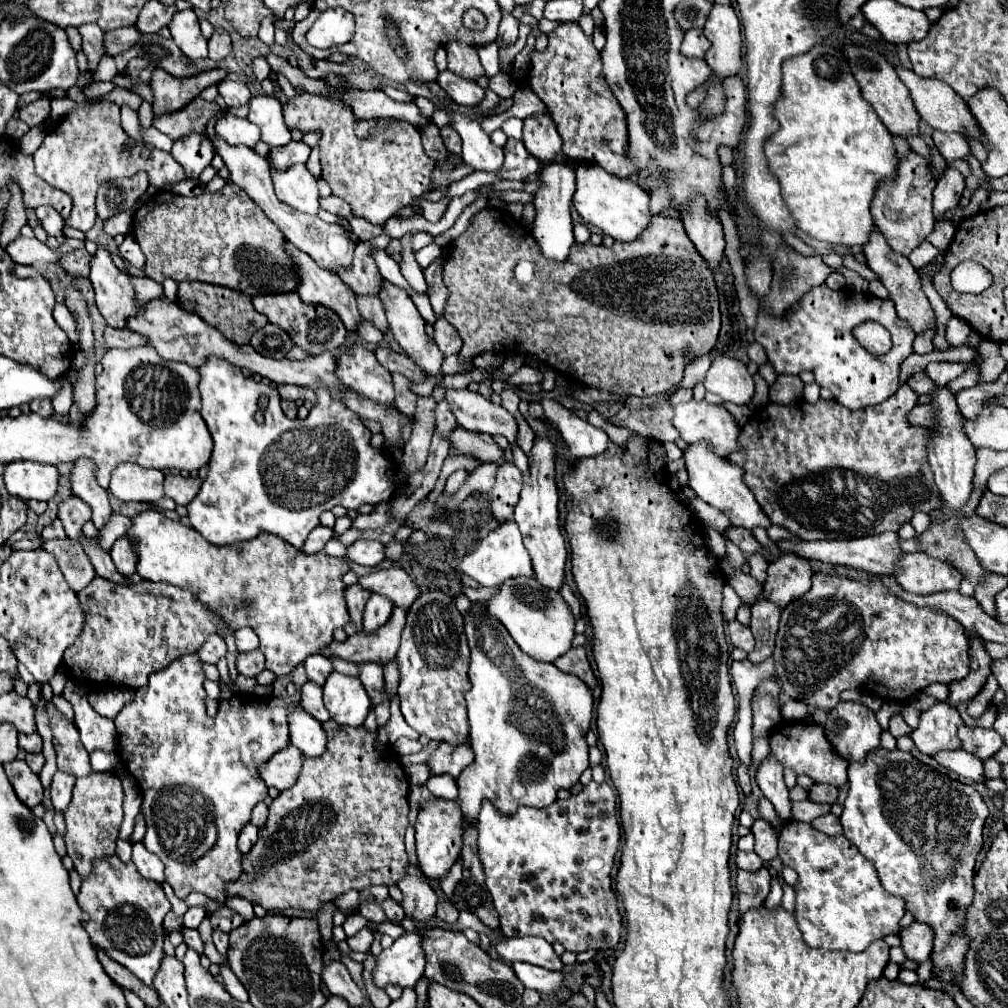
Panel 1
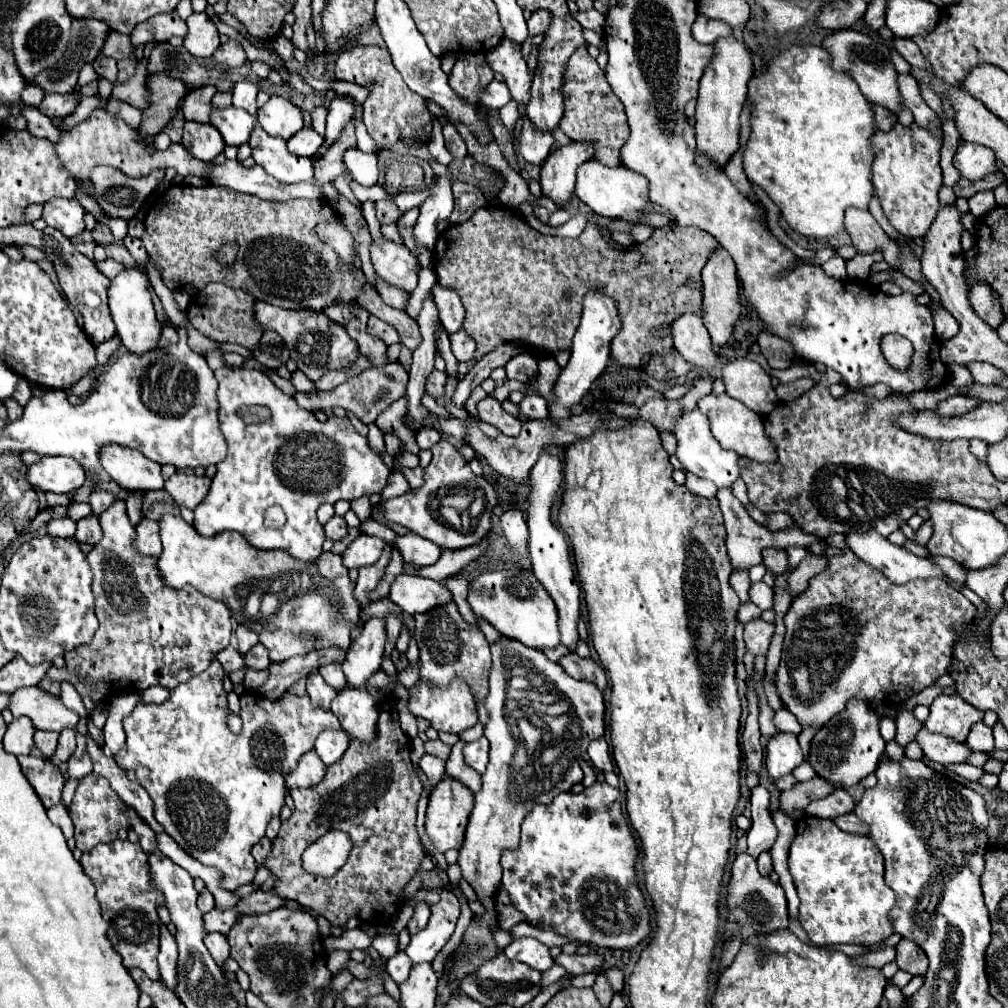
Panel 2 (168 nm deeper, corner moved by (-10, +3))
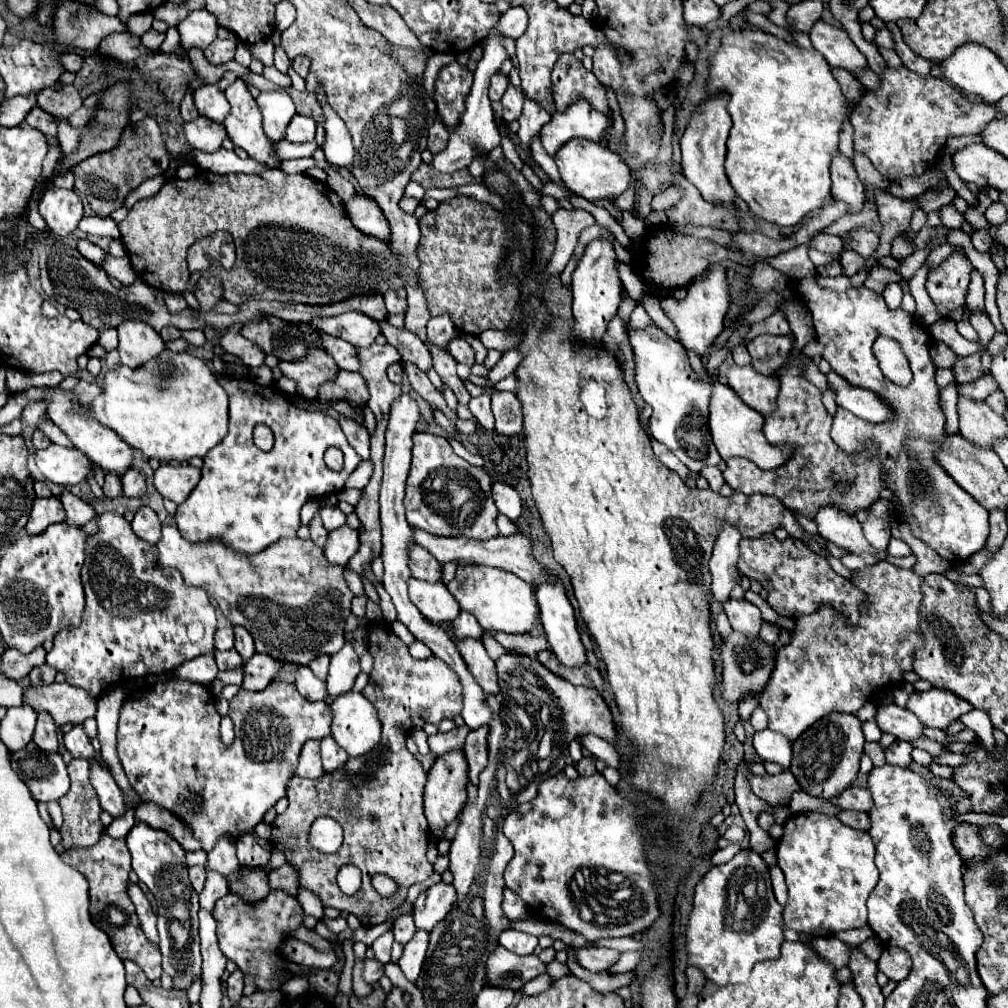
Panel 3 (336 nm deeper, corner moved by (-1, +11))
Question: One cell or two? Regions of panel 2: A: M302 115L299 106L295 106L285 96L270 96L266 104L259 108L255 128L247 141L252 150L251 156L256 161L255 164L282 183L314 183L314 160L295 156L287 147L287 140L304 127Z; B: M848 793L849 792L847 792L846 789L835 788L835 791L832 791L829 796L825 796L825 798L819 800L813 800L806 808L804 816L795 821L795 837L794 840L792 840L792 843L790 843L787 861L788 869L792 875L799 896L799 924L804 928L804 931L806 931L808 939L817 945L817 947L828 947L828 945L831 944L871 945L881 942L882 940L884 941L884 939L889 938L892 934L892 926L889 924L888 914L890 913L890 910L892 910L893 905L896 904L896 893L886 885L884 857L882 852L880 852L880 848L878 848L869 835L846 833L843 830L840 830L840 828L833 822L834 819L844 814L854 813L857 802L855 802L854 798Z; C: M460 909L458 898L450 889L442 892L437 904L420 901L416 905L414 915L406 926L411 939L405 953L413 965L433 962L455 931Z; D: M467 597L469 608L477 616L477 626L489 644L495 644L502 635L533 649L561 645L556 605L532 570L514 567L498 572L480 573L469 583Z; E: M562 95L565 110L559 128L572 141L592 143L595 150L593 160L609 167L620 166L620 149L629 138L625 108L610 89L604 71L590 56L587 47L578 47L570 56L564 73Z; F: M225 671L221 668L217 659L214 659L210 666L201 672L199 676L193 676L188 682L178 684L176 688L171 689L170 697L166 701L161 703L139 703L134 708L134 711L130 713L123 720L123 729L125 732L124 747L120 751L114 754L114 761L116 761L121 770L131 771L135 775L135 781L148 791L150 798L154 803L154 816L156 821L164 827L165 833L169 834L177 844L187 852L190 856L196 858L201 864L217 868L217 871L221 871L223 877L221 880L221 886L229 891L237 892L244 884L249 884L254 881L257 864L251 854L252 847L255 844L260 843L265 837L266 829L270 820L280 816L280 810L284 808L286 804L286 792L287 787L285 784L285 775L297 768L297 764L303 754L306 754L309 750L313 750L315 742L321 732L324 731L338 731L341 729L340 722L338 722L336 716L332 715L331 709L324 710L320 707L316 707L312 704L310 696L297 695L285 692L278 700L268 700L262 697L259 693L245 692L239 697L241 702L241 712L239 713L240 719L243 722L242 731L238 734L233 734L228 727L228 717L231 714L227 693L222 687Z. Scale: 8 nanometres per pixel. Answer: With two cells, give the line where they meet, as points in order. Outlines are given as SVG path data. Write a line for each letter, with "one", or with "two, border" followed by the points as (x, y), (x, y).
A: two, border (256, 124), (258, 123), (268, 133), (281, 137), (286, 141)
B: two, border (806, 813), (820, 818), (829, 818), (832, 821)
C: two, border (430, 905), (430, 914), (425, 925), (411, 937)
D: two, border (477, 617), (488, 621), (501, 634)
E: one
F: one

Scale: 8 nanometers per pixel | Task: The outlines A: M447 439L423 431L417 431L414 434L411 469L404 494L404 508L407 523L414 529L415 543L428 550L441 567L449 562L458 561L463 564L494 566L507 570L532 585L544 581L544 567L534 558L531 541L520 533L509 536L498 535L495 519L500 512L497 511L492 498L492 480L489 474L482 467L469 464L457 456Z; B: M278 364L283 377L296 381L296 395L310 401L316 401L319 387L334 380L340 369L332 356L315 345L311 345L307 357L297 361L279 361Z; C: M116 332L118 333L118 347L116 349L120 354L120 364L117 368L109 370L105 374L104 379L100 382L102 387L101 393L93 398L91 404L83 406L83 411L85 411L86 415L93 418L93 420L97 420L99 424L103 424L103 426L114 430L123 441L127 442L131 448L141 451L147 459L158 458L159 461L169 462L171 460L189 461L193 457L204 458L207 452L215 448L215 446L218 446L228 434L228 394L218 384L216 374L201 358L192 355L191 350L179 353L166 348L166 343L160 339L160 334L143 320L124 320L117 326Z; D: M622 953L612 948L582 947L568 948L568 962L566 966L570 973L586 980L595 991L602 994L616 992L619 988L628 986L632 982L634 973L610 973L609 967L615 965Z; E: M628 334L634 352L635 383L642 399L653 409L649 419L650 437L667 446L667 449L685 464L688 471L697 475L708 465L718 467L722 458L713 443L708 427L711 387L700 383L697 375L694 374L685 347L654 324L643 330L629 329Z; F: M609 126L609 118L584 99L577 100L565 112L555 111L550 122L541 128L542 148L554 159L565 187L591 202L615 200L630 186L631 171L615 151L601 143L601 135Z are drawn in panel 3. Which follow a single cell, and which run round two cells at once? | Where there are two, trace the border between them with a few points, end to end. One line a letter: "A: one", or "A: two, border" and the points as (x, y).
A: two, border (414, 529), (423, 529), (439, 536), (462, 535), (478, 539), (487, 539), (498, 535)
B: one
C: two, border (165, 348), (136, 367), (129, 367), (123, 363), (120, 364)
D: two, border (574, 949), (572, 953), (573, 958), (587, 970), (594, 972), (607, 971)
E: one
F: two, border (600, 141), (583, 138), (569, 139), (553, 156), (554, 158)

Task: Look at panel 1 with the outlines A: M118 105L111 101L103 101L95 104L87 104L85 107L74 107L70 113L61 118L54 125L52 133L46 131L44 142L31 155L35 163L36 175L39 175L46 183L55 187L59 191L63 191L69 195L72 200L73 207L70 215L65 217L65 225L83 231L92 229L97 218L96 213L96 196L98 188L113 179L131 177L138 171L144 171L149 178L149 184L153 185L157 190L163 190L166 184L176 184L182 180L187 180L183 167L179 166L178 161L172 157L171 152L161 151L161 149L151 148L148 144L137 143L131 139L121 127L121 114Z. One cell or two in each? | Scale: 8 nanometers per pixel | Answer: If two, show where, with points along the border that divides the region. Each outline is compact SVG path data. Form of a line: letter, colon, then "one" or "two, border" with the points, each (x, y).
A: one

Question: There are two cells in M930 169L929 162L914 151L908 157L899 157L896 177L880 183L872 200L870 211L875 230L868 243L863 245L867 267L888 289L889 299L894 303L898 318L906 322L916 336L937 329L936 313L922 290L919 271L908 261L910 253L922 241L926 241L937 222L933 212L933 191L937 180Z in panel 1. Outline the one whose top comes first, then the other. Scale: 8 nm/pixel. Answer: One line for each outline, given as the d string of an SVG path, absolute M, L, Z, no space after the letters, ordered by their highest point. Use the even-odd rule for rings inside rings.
M914 151L908 157L899 157L896 177L879 184L870 206L875 230L884 235L891 250L905 257L922 244L922 241L926 241L937 222L933 212L933 191L937 180L930 169L929 162Z
M874 230L870 235L870 240L863 245L863 254L865 255L867 267L882 281L882 285L888 289L889 299L894 303L898 318L907 323L911 331L918 336L928 330L937 329L937 319L934 309L928 300L928 297L922 290L922 281L917 269L912 267L908 257L899 255L891 250L886 243L884 235L878 230Z

